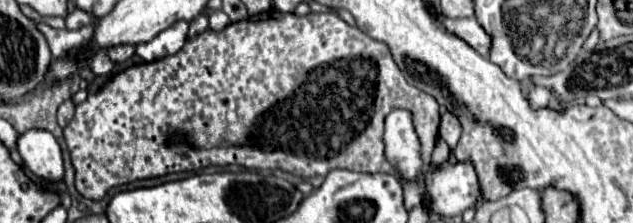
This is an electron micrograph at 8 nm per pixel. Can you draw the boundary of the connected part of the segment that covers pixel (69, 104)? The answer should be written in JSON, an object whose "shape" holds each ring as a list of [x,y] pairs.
{"shape":[[[71,98],[67,99],[59,106],[57,111],[57,122],[62,129],[64,129],[73,118],[75,107],[76,105],[73,103]]]}

